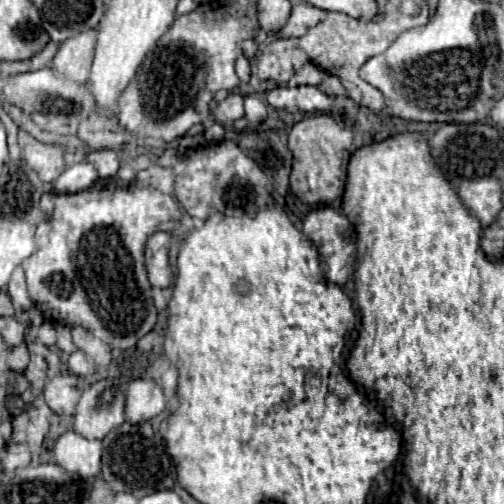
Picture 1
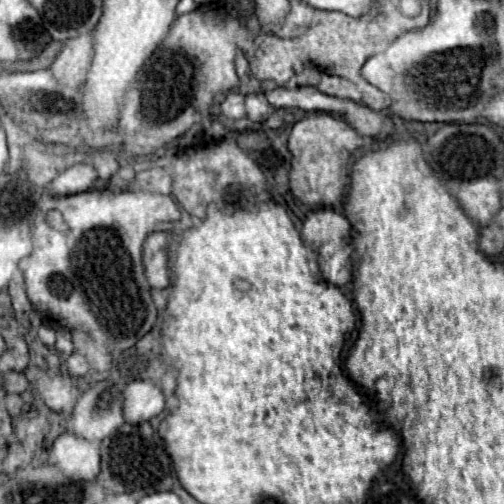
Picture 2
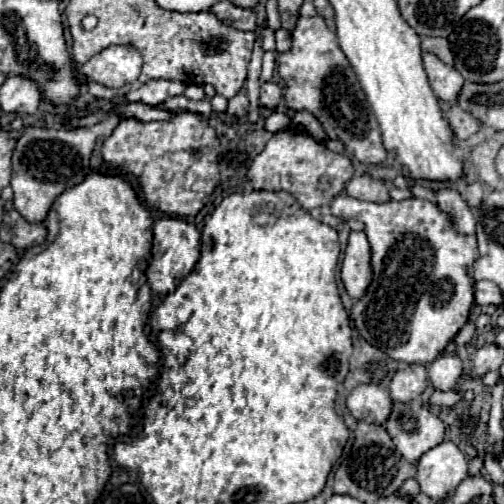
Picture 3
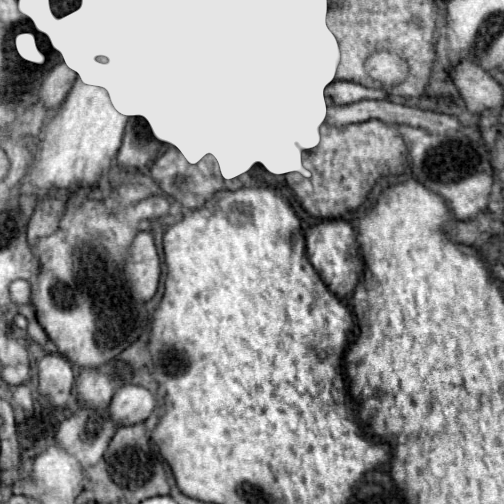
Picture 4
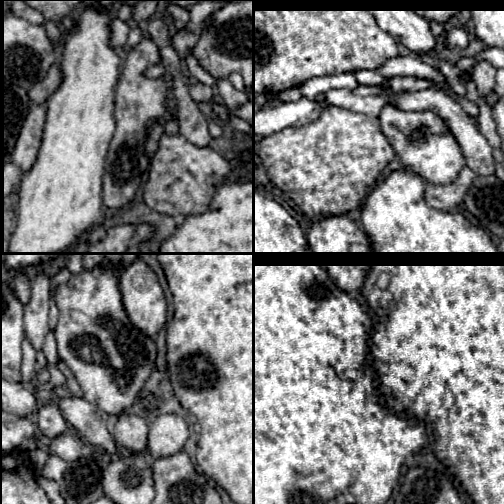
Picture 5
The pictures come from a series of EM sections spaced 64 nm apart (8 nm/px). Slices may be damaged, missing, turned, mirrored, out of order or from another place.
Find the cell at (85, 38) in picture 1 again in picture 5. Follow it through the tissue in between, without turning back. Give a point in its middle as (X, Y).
(27, 147)

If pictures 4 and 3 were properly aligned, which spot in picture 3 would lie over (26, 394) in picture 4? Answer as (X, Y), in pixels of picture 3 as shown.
(477, 394)

